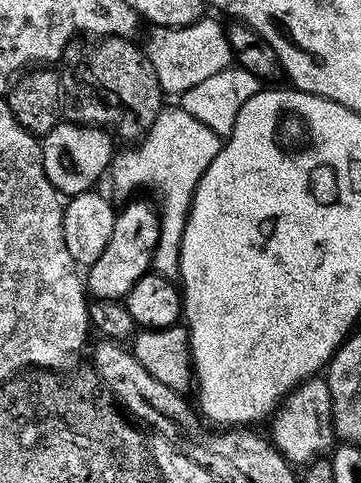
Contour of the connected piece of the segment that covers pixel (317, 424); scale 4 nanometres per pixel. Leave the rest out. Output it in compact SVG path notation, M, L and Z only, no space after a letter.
M316 374L288 392L270 417L270 424L269 439L271 443L292 466L307 464L310 460L317 459L323 451L326 453L332 447L331 440L333 441L331 399L326 379L322 375Z

